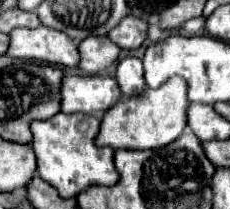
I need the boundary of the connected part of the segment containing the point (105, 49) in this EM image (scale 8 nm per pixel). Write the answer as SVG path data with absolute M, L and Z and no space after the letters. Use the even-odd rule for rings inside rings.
M105 35L105 37L91 37L79 45L81 63L79 69L83 75L97 75L99 71L107 69L119 57L119 47Z

